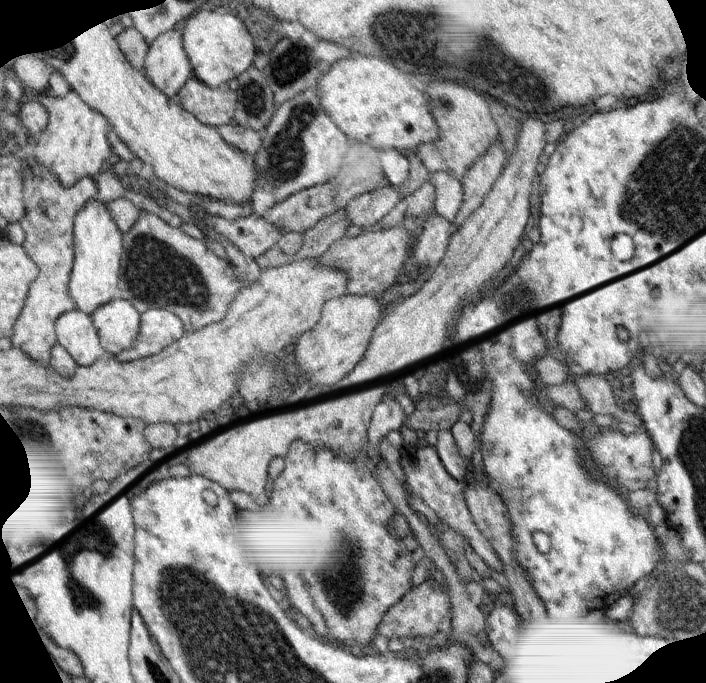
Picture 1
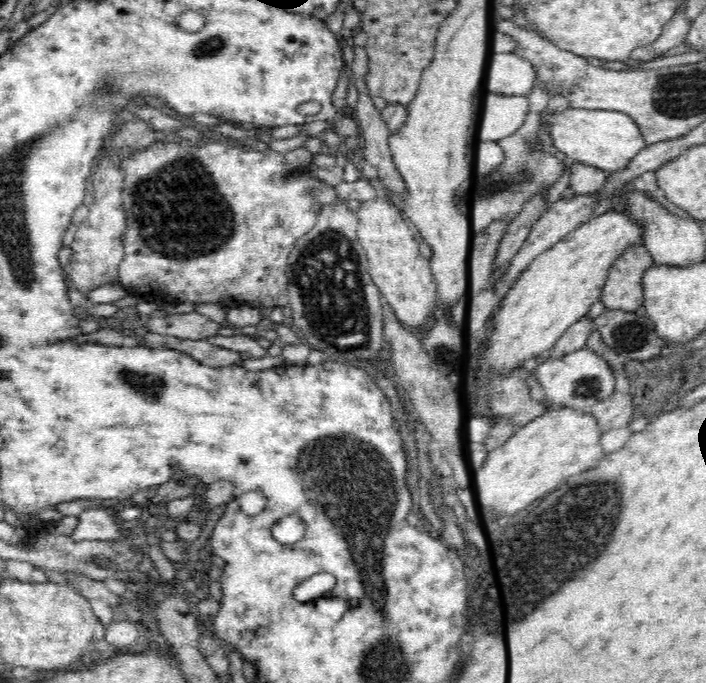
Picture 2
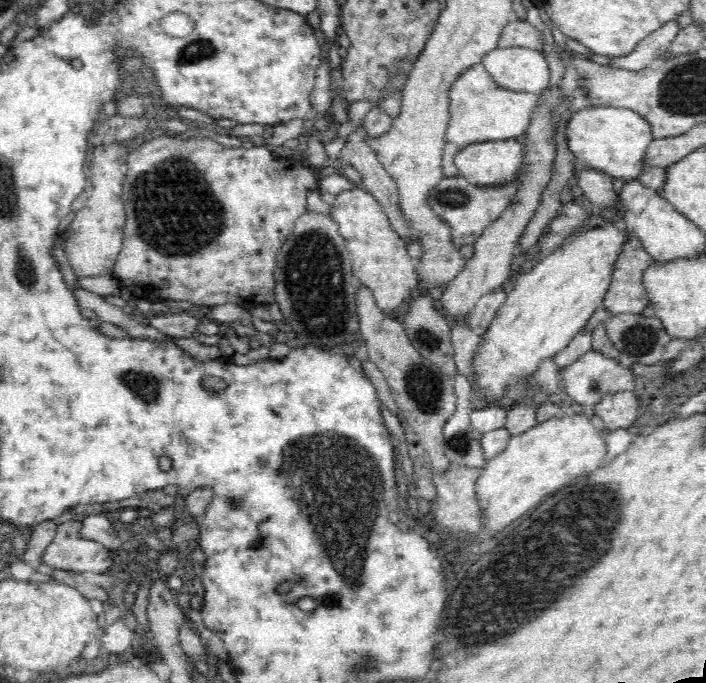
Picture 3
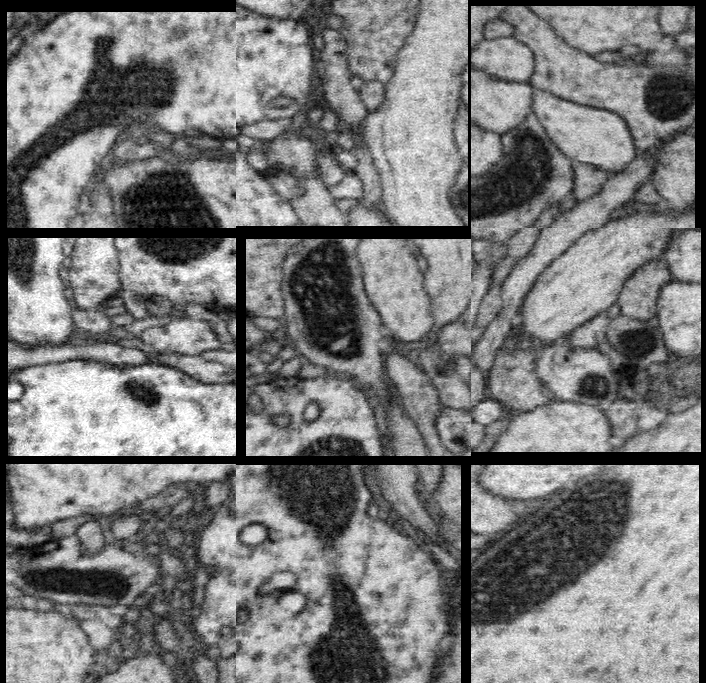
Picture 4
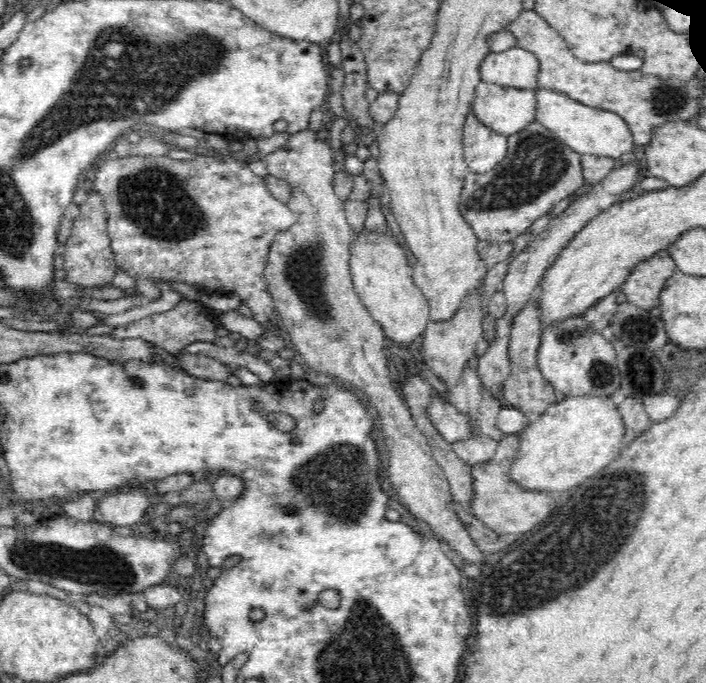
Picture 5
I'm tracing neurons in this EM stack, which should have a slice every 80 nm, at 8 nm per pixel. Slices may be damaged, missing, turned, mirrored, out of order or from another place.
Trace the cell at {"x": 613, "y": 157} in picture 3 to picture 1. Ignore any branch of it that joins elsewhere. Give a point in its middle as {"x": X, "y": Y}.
{"x": 93, "y": 275}

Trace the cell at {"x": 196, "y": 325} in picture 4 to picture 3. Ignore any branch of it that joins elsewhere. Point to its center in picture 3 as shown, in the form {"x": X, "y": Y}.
{"x": 181, "y": 325}

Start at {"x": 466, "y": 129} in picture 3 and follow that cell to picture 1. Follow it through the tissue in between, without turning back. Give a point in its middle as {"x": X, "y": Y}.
{"x": 117, "y": 320}

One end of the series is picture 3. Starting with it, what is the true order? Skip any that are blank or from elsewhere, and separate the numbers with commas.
3, 2, 4, 5, 1

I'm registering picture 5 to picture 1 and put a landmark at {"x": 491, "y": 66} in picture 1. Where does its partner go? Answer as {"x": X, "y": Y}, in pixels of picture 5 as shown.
{"x": 555, "y": 563}

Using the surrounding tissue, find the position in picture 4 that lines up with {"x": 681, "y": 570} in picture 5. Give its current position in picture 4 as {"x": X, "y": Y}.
{"x": 672, "y": 565}

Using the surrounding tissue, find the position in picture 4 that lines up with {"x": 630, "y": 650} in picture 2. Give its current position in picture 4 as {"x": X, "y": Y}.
{"x": 630, "y": 653}

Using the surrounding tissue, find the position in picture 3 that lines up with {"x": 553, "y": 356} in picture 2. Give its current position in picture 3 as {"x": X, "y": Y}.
{"x": 564, "y": 355}

